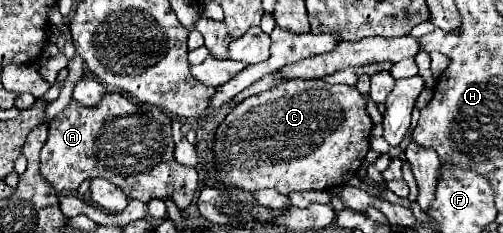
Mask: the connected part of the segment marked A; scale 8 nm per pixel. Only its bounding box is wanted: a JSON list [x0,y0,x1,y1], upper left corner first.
[40,90,198,210]

